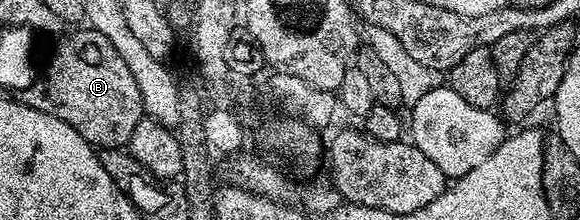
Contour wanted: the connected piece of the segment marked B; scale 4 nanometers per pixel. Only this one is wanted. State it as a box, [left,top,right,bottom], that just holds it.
[18,27,144,150]

